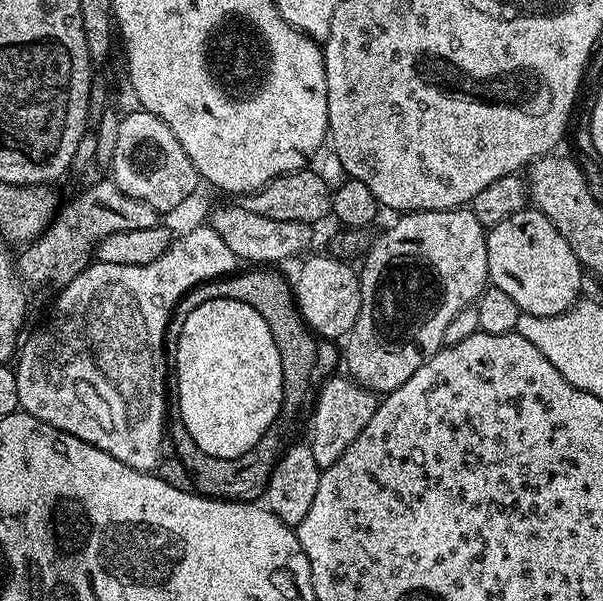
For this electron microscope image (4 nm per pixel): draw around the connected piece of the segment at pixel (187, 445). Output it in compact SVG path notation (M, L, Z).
M170 410L166 414L166 431L168 440L174 443L174 452L178 455L178 460L182 463L182 468L186 471L186 476L190 479L189 487L197 495L209 496L212 500L232 500L235 502L254 502L259 498L265 497L266 487L270 481L272 470L276 466L279 456L284 451L284 442L287 439L288 432L282 427L278 432L269 428L248 450L248 454L240 454L240 458L225 460L224 458L212 458L212 454L204 454L196 442L186 432L186 427L179 420L177 411Z

